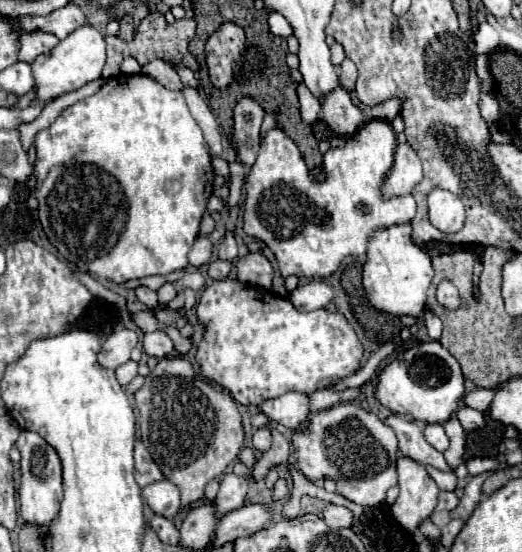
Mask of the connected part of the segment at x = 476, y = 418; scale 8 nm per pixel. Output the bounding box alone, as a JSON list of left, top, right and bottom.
[455,407,485,431]

